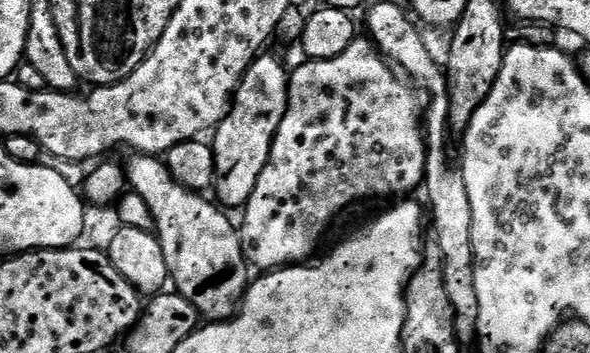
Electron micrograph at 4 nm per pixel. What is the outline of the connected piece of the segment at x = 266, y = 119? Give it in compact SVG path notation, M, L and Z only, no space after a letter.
M260 54L250 69L244 73L243 80L239 82L239 87L235 91L235 98L231 100L231 108L227 111L227 116L220 121L219 126L213 132L213 150L215 153L213 191L219 194L220 200L218 199L218 202L227 209L232 209L231 207L246 208L253 189L269 161L275 134L281 129L281 123L287 112L288 68L283 68L283 63L277 56L267 54Z

